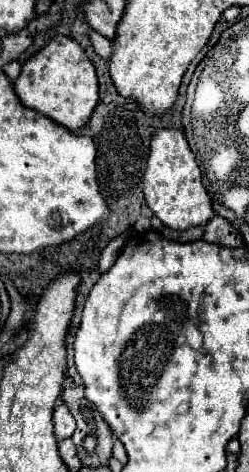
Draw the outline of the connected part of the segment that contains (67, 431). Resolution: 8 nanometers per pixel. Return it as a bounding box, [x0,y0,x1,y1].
[53,403,75,441]

